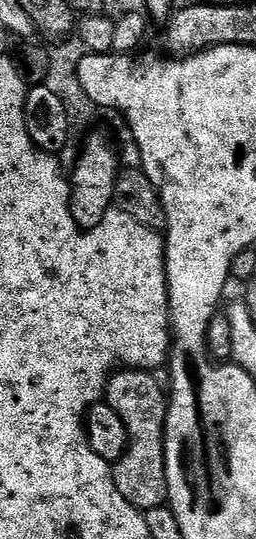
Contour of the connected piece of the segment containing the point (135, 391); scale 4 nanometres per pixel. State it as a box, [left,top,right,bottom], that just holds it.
[105,367,169,513]

